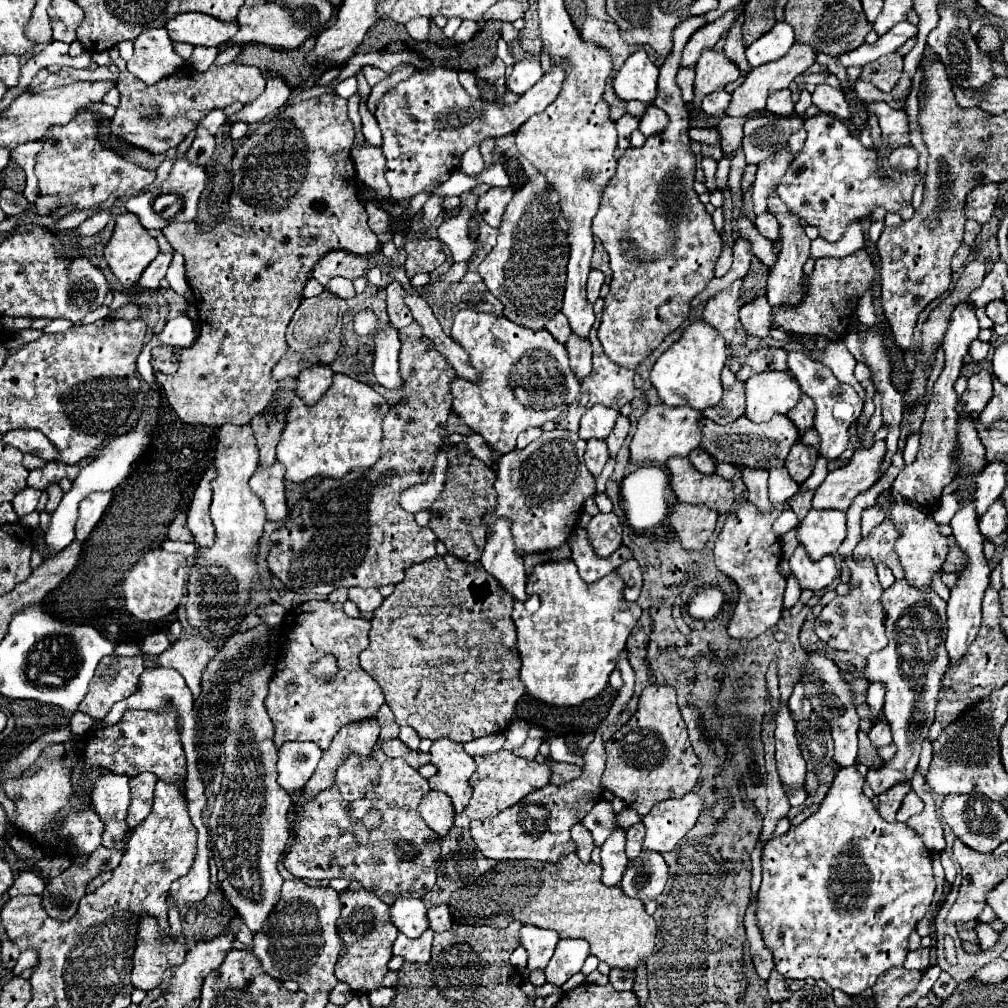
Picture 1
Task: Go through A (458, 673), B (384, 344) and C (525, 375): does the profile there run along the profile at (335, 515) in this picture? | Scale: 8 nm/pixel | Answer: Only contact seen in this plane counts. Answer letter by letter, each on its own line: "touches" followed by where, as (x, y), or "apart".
A: touches (412, 565)
B: touches (398, 357)
C: touches (451, 393)

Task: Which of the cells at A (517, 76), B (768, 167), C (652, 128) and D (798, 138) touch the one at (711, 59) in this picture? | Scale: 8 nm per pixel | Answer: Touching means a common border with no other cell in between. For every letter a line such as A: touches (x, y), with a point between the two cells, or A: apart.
A: apart
B: apart
C: apart
D: apart

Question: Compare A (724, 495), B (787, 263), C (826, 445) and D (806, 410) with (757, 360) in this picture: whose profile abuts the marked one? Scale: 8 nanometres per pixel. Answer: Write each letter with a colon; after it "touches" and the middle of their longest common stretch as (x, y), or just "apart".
A: apart
B: apart
C: touches (786, 360)
D: apart

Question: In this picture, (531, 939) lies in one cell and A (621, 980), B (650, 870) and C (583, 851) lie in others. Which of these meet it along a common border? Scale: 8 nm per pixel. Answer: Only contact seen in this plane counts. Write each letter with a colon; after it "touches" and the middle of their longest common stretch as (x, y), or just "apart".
A: apart
B: apart
C: apart

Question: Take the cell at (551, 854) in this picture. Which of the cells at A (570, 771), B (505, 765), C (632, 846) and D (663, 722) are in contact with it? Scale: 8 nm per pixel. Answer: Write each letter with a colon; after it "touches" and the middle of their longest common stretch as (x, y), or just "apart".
A: touches (568, 781)
B: touches (506, 807)
C: apart
D: touches (604, 766)

